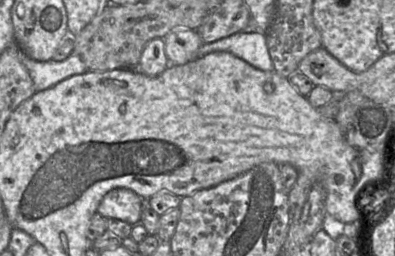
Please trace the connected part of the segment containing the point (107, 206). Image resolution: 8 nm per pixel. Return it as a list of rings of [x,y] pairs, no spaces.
[[[114,188],[103,197],[97,213],[104,218],[114,218],[136,225],[141,221],[147,201],[130,189]]]

